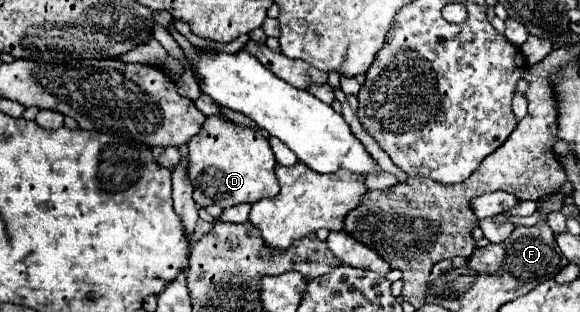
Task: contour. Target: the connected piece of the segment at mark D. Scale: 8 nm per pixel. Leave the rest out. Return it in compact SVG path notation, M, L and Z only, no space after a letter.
M207 117L201 133L187 143L187 177L193 183L193 199L197 205L207 207L217 203L233 207L239 203L255 203L271 199L279 193L275 179L275 157L267 137L243 125L227 123L219 117Z

